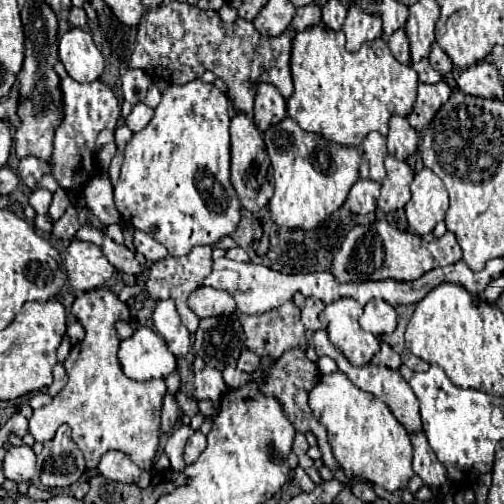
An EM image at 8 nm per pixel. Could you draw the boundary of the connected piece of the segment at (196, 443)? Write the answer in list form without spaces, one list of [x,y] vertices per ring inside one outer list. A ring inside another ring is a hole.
[[[195,431],[195,433],[189,437],[187,447],[185,447],[185,463],[193,463],[193,461],[197,461],[197,457],[203,453],[205,445],[207,445],[205,435],[203,435],[201,431]]]

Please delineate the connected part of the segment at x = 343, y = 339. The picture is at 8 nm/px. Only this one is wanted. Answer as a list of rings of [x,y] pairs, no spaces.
[[[339,299],[329,303],[320,313],[319,319],[327,325],[331,343],[349,359],[351,365],[363,367],[379,351],[379,339],[365,333],[357,319],[363,307],[355,299]]]

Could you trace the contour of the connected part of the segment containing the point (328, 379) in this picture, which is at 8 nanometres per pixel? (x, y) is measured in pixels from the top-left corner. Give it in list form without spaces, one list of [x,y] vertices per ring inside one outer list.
[[[337,371],[323,375],[309,391],[309,407],[315,419],[327,429],[331,451],[349,479],[363,477],[387,491],[407,487],[409,479],[415,475],[411,469],[411,439],[405,427],[393,417],[389,407],[379,397],[361,391],[341,371]]]

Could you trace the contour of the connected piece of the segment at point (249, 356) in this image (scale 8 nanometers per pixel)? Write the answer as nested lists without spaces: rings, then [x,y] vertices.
[[[243,349],[241,357],[239,357],[239,361],[237,361],[237,367],[239,367],[241,371],[245,371],[245,373],[253,373],[253,371],[259,367],[259,363],[261,363],[261,359],[259,359],[255,353],[251,353],[249,349]]]

